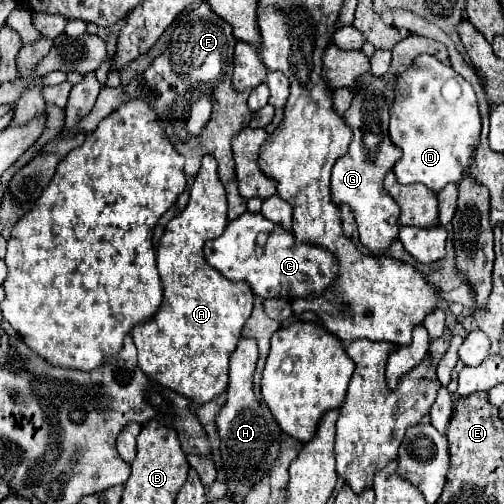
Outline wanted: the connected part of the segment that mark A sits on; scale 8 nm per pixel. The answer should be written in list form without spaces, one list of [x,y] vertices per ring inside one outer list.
[[[212,156],[202,158],[202,168],[190,186],[188,206],[168,222],[156,252],[164,294],[162,304],[156,318],[132,328],[140,370],[158,384],[190,398],[192,408],[210,402],[226,390],[228,360],[254,304],[254,294],[246,282],[230,282],[204,260],[204,242],[220,236],[228,224],[226,190],[216,168],[218,164]]]

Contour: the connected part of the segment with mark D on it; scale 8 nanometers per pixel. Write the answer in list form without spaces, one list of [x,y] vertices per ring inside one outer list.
[[[420,54],[396,84],[388,134],[402,150],[402,160],[394,166],[400,184],[420,182],[438,192],[442,186],[458,182],[462,172],[470,168],[480,136],[480,114],[470,82],[456,74],[452,66],[430,54]]]

